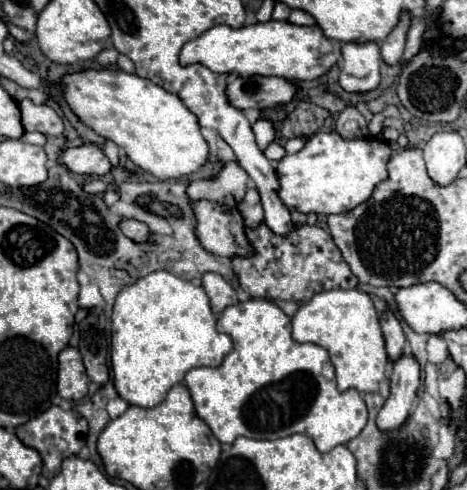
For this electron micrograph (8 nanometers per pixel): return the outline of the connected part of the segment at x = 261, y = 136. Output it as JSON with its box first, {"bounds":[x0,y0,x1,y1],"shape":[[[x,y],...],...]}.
{"bounds":[252,120,274,152],"shape":[[[258,120],[254,126],[252,126],[254,134],[256,134],[256,144],[258,148],[264,152],[268,148],[268,144],[274,142],[274,128],[268,120]]]}

